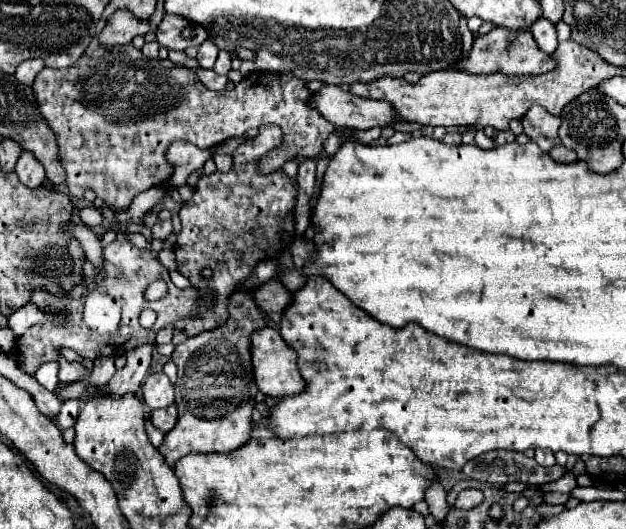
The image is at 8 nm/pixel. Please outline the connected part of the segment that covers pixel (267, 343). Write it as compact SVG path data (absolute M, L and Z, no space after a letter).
M263 327L251 333L251 363L253 363L253 377L261 393L271 397L281 395L295 395L305 389L303 377L299 377L297 371L297 355L293 349L289 349L281 337L281 333L273 327Z

